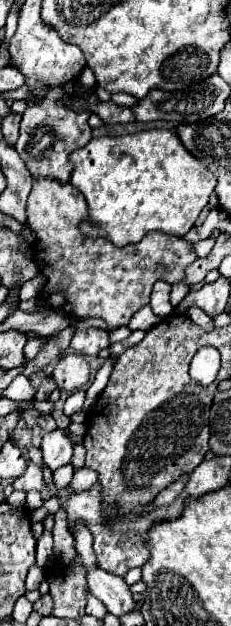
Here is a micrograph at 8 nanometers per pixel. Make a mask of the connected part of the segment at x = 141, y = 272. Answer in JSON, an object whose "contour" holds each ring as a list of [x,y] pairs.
{"contour":[[[32,179],[32,193],[28,199],[26,213],[28,213],[28,227],[32,227],[38,235],[36,253],[38,253],[38,259],[44,263],[38,267],[48,279],[48,283],[44,285],[44,289],[40,293],[40,299],[48,301],[54,309],[62,309],[64,313],[72,315],[74,319],[98,317],[98,319],[106,321],[106,325],[110,329],[128,325],[132,315],[140,307],[150,303],[150,291],[158,279],[164,279],[170,285],[178,283],[184,277],[186,265],[190,265],[196,259],[192,245],[186,243],[182,237],[164,235],[158,231],[146,235],[140,243],[126,245],[126,247],[114,247],[106,239],[92,239],[92,237],[82,235],[76,227],[88,215],[86,199],[70,183],[58,183],[54,179]]]}

